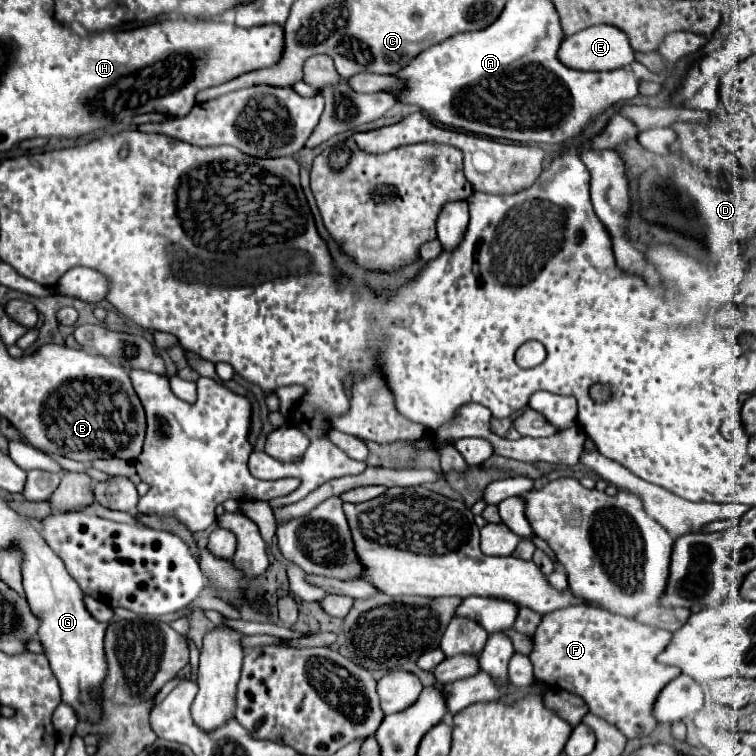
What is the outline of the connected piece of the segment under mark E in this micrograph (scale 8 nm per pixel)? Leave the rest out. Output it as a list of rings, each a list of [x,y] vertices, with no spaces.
[[[600,24],[600,26],[590,26],[588,30],[582,30],[582,32],[574,34],[574,36],[568,36],[562,42],[560,50],[558,50],[558,58],[568,68],[604,72],[604,70],[622,68],[622,66],[634,62],[634,50],[632,50],[632,46],[628,42],[628,36],[624,32],[620,32],[620,28],[608,26],[608,24]]]

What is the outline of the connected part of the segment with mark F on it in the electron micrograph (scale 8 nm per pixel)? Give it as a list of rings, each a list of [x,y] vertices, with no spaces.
[[[574,604],[570,608],[548,612],[542,618],[534,634],[534,650],[530,654],[530,662],[534,666],[534,676],[538,680],[582,696],[592,714],[620,728],[626,738],[640,738],[648,736],[658,724],[652,714],[658,694],[670,680],[674,680],[682,672],[676,666],[666,666],[656,662],[656,656],[666,648],[670,640],[672,632],[668,630],[640,624],[636,620],[626,620],[624,616],[616,616],[588,604]]]

